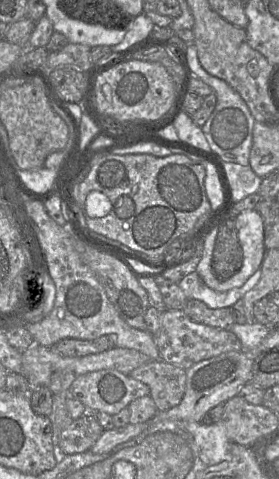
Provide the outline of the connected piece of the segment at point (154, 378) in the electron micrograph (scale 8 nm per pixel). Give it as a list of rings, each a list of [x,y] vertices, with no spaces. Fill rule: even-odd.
[[[161,359],[150,360],[129,373],[133,379],[146,384],[158,412],[177,406],[186,389],[186,370]]]

